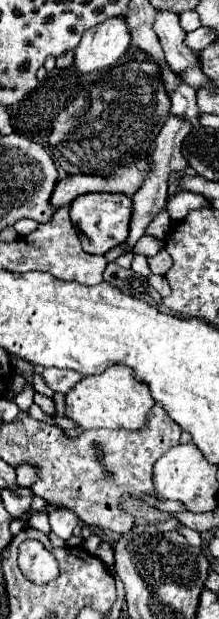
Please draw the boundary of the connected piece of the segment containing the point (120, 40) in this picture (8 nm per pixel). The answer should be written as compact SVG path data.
M109 19L87 31L75 49L73 67L77 73L93 73L111 67L127 51L131 41L125 19Z

